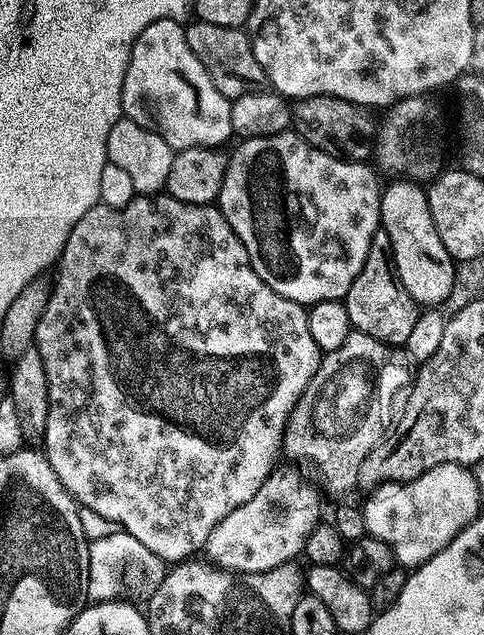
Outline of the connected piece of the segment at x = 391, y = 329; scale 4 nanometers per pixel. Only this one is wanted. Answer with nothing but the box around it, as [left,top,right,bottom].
[343,229,419,345]

